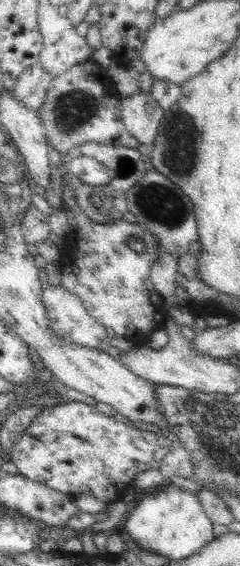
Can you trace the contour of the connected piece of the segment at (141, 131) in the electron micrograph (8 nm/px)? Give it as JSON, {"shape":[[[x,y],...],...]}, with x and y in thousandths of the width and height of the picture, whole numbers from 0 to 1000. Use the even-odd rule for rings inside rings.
{"shape":[[[571,163],[508,173],[508,214],[529,233],[558,240],[583,256],[642,256],[658,226],[679,208],[679,193],[625,164]]]}

